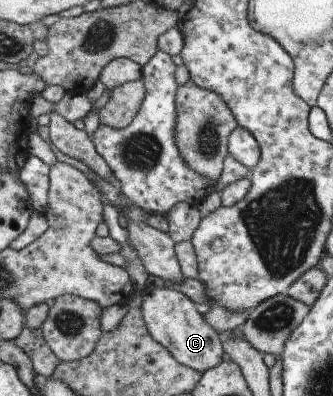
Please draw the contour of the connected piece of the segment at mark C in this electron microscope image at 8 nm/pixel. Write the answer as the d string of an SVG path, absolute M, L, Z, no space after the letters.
M167 287L141 290L141 314L147 332L162 344L179 363L193 369L197 375L221 362L224 350L218 334L197 313L193 302L184 294Z

